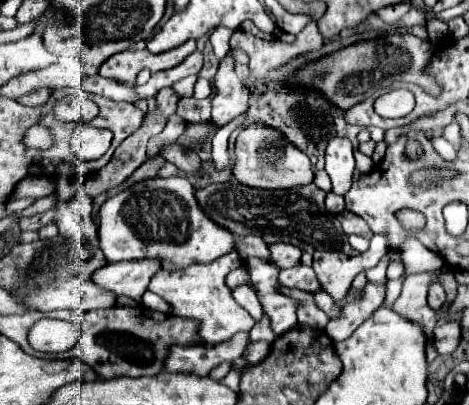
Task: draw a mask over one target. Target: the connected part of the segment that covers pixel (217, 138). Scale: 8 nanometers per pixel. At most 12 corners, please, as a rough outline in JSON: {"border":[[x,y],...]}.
{"border":[[246,113],[222,125],[212,137],[215,169],[222,171],[230,161],[228,137],[246,121]]}

